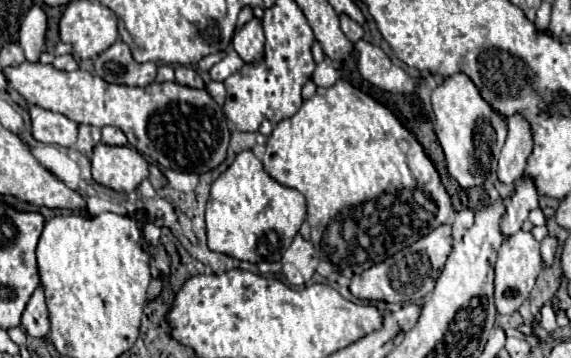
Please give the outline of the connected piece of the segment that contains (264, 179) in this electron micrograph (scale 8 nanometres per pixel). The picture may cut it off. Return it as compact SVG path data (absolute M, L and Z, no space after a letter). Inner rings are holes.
M242 151L212 185L206 205L208 247L212 251L226 253L248 263L280 261L294 235L300 231L304 219L304 195L292 187L284 187L274 181L252 151Z

